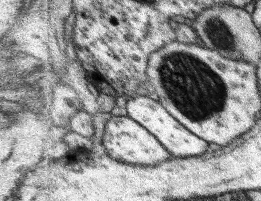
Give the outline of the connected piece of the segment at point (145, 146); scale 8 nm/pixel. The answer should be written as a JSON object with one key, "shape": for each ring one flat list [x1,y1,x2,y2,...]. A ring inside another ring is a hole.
{"shape":[[128,115,107,120,101,148,112,158,138,165,158,165,173,156,150,130]]}

